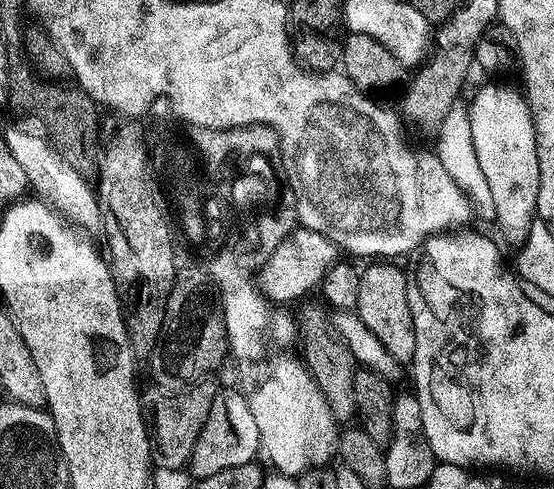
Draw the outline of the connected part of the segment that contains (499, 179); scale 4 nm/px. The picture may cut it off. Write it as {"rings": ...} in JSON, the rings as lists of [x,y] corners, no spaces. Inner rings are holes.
{"rings":[[[488,83],[472,99],[470,106],[472,145],[490,185],[494,219],[500,222],[510,242],[520,245],[531,236],[538,205],[538,145],[536,125],[527,98],[512,87]]]}

